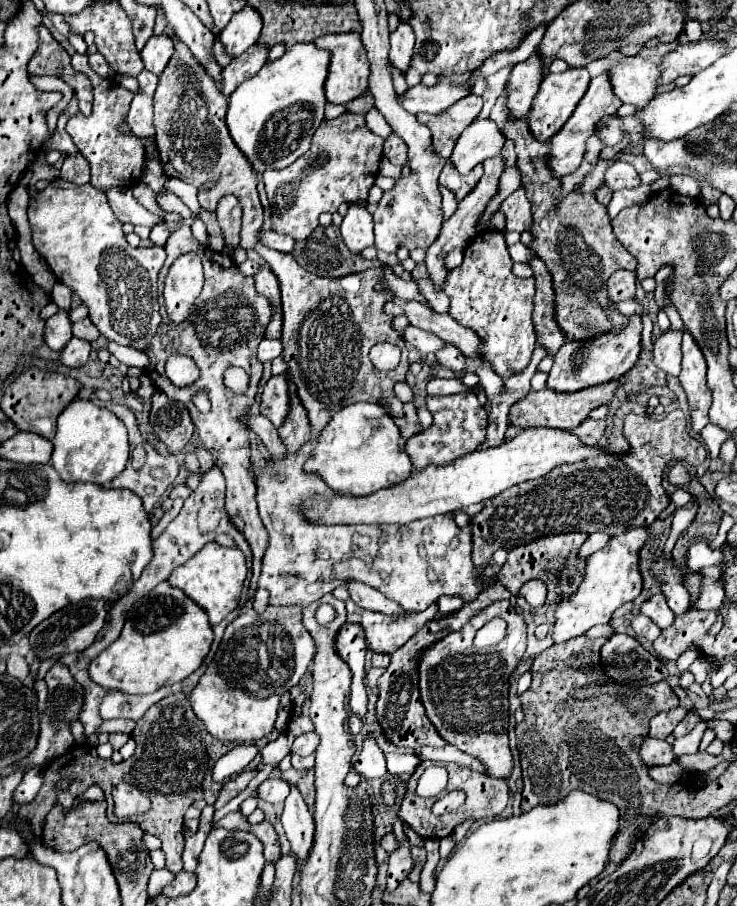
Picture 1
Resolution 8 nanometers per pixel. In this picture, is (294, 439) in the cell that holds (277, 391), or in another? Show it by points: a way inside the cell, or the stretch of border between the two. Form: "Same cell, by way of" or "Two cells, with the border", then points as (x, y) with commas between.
Two cells, with the border (278, 429), (281, 427), (282, 421), (285, 421), (286, 413), (289, 413), (290, 410), (288, 383), (286, 383), (287, 376)

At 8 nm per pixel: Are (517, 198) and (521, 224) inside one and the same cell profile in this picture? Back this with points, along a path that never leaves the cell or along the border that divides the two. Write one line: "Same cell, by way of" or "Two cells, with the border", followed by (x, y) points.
Same cell, by way of (520, 211)

